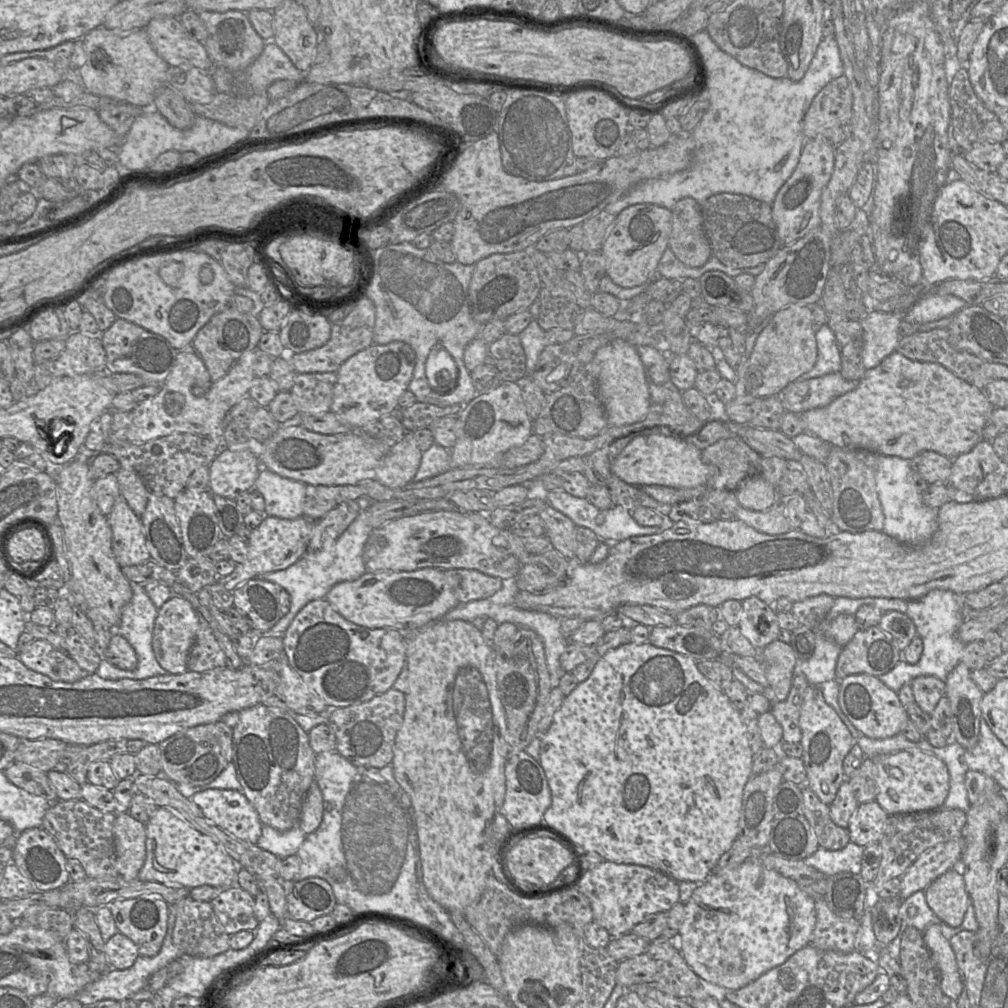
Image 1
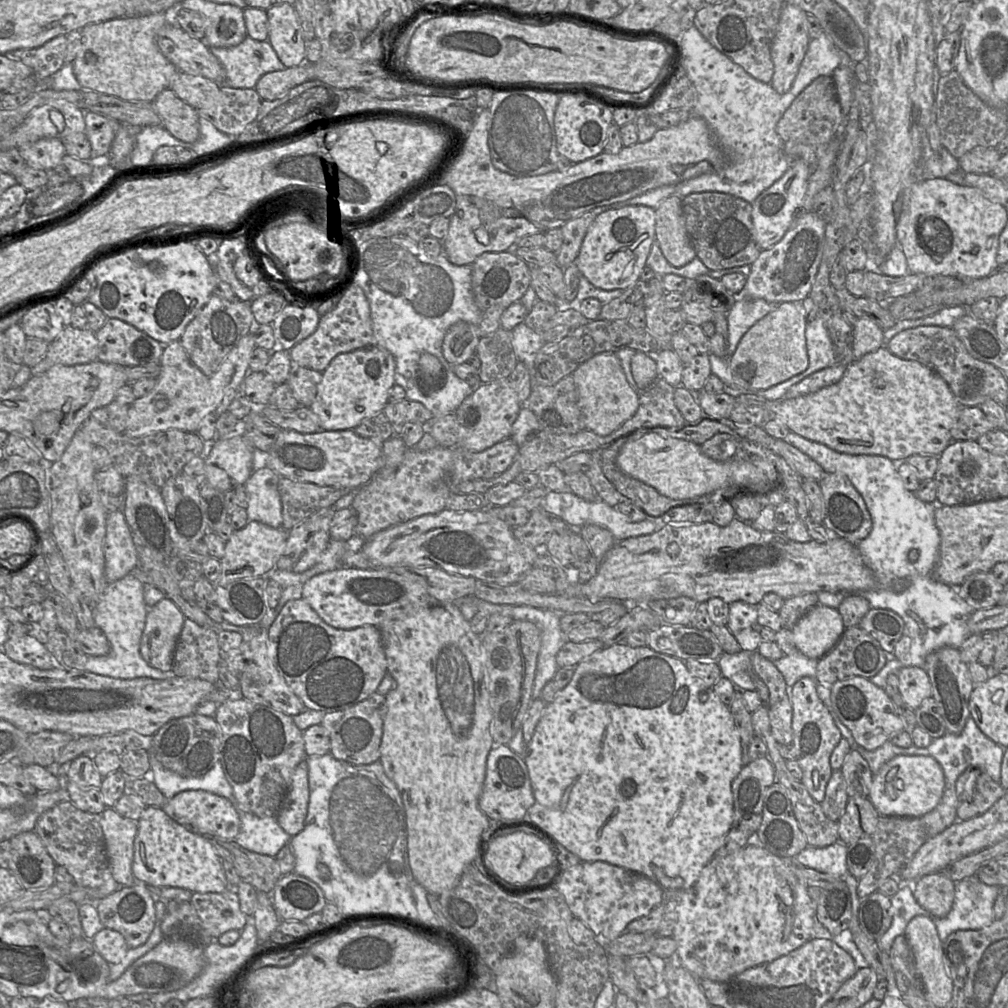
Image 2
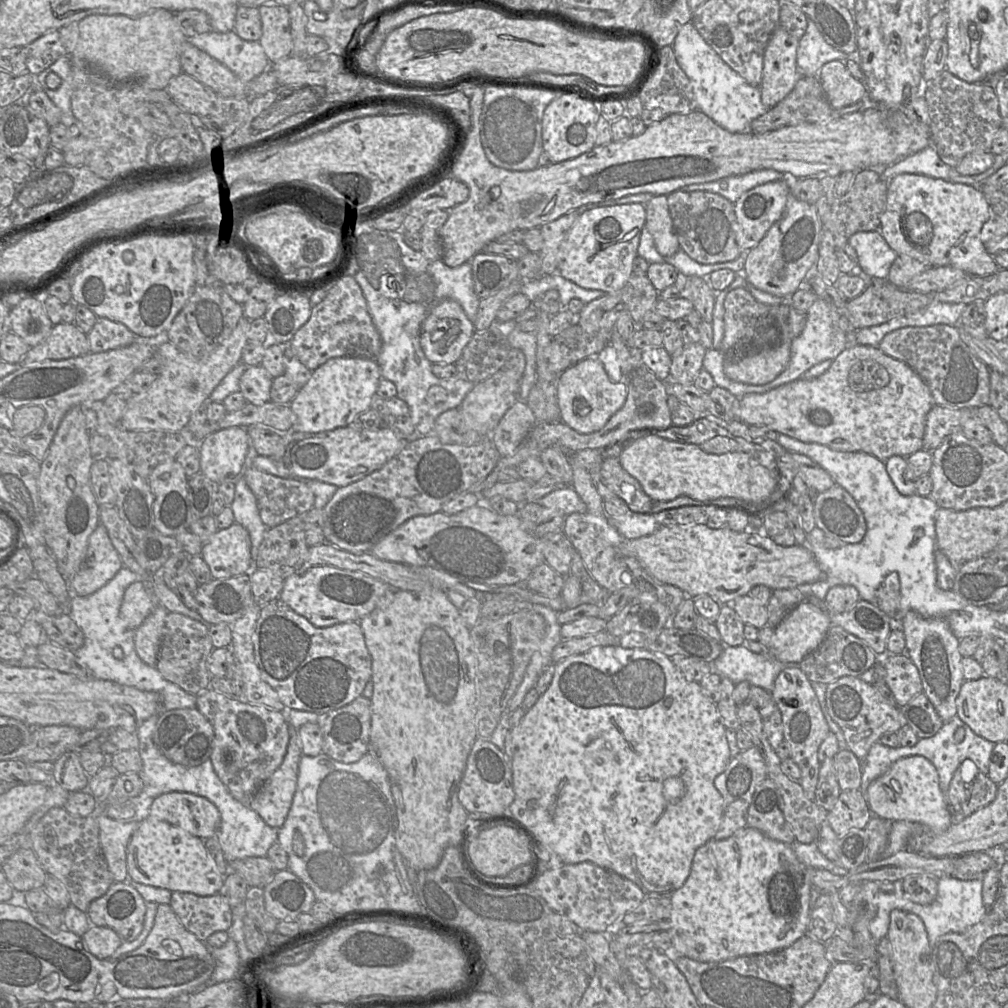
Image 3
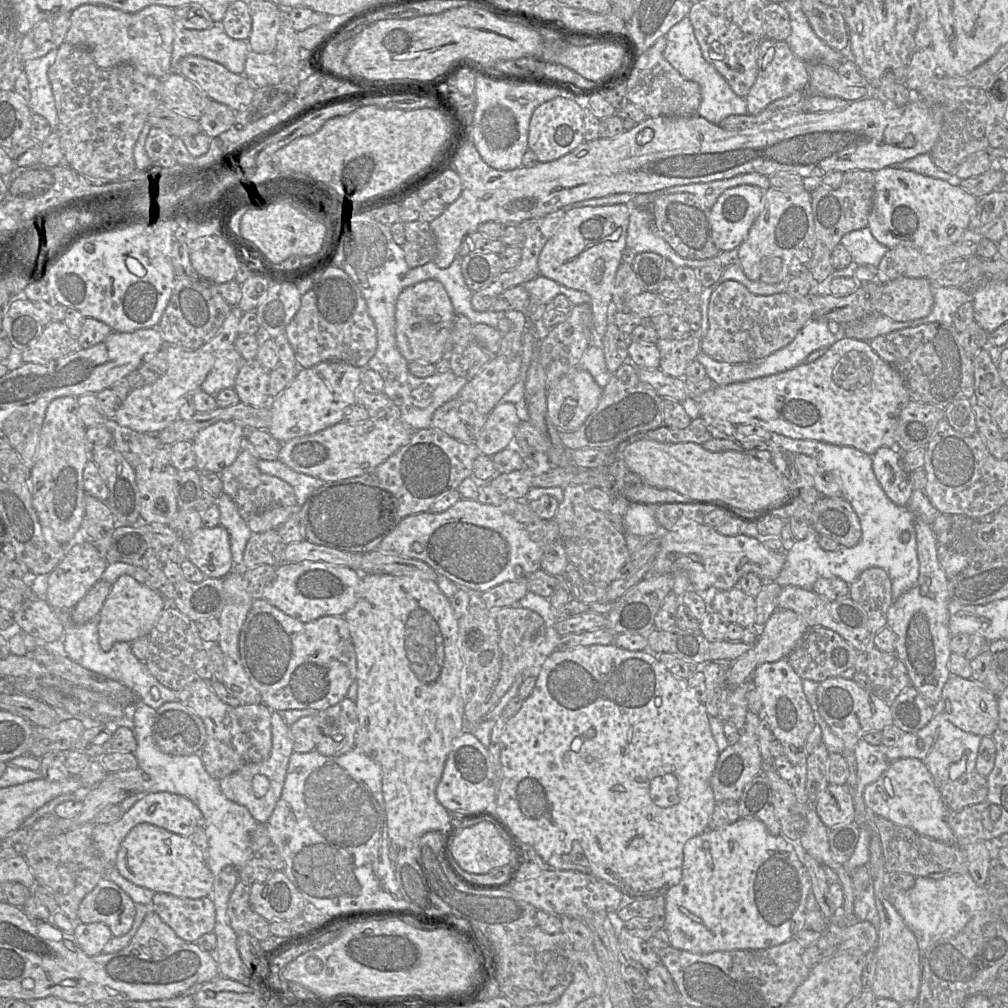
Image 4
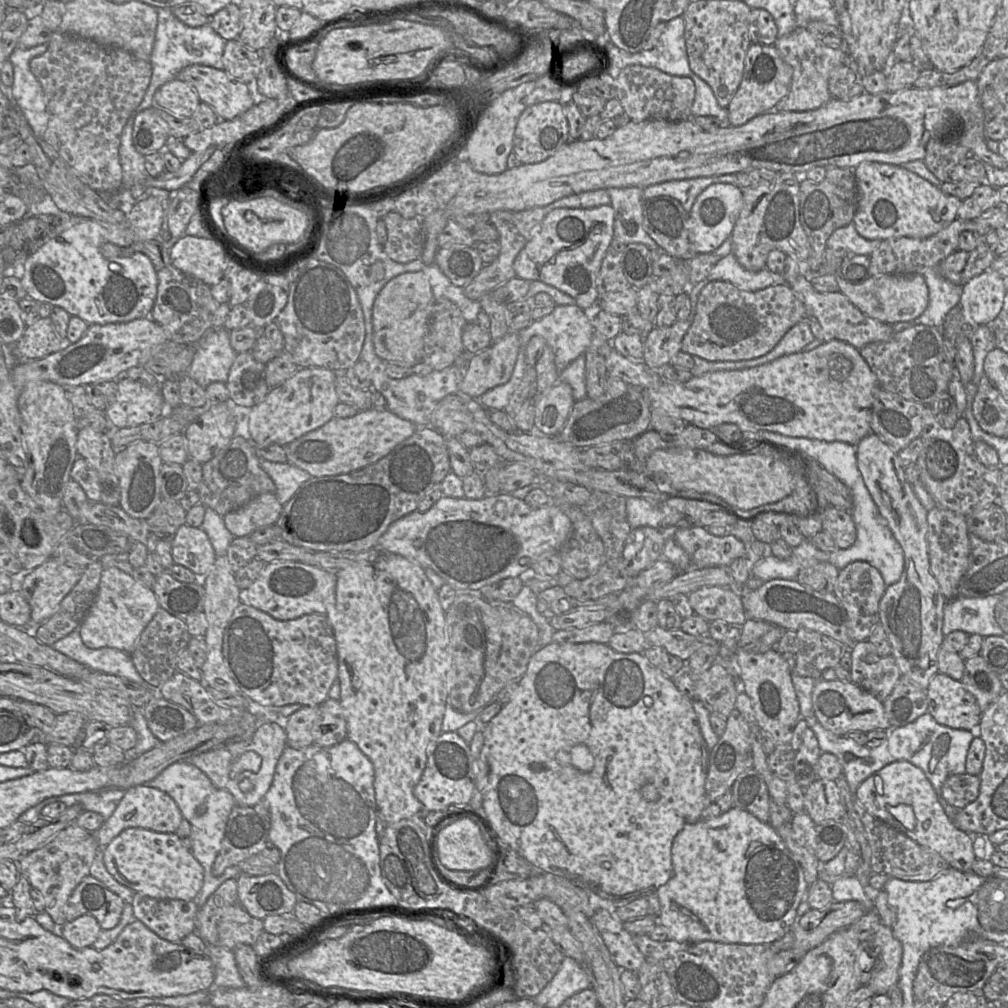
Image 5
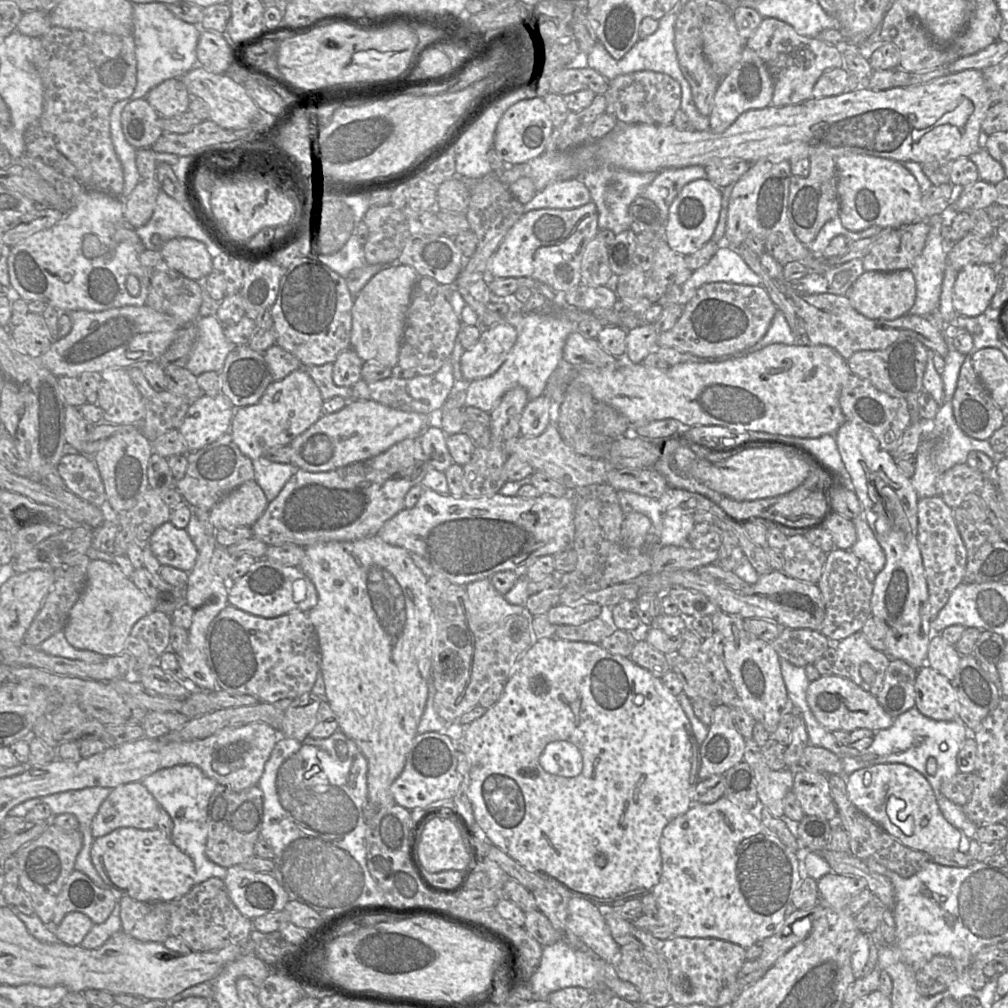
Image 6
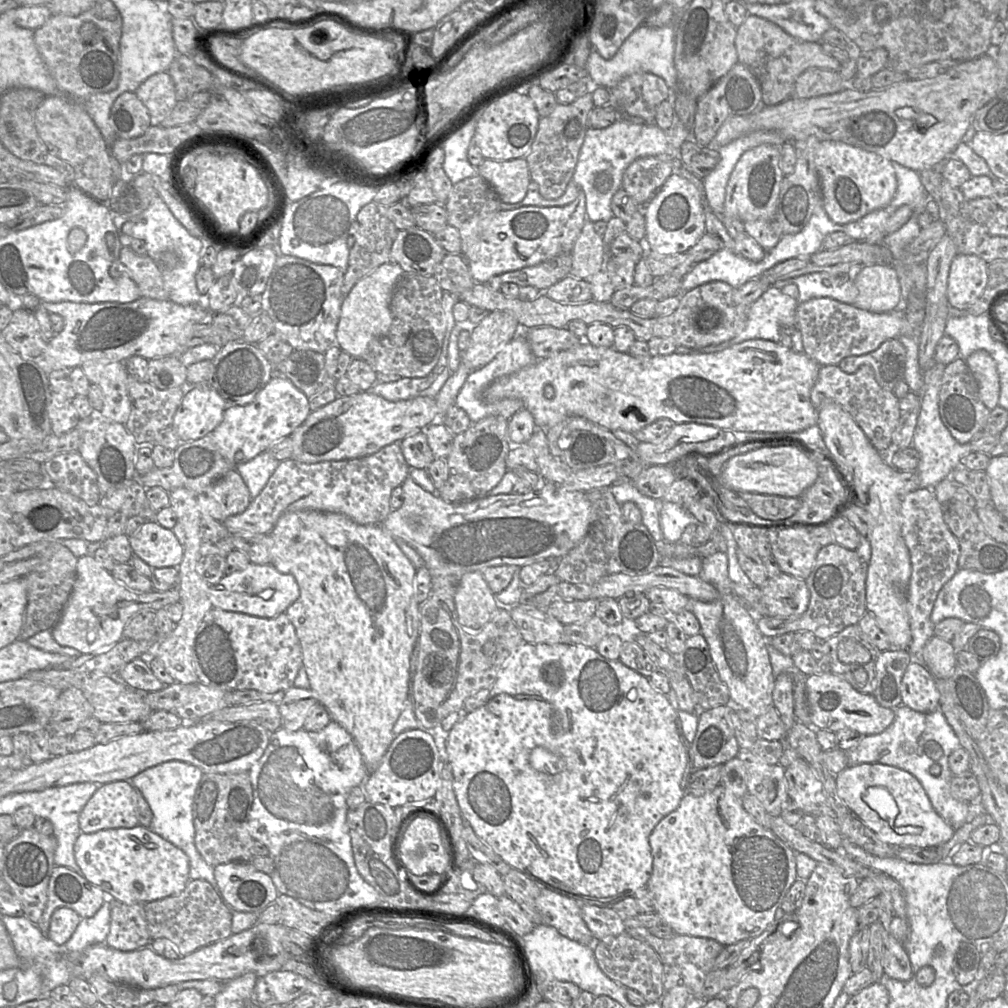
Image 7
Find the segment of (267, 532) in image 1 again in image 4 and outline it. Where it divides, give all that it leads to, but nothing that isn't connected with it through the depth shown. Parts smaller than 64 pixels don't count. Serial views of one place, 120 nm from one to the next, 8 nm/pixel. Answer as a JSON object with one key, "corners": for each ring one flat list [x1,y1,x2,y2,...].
{"corners":[[221,525,201,527,187,541,187,560,199,568,206,578,224,579,235,569,229,533]]}

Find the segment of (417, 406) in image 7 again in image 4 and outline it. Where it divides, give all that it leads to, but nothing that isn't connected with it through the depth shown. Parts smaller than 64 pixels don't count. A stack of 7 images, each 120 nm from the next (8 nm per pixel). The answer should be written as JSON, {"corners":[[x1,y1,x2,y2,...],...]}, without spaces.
{"corners":[[368,419,350,424,345,421,318,433,294,438,282,443,279,461,296,472,334,482,361,476,386,461,407,444,415,430,402,422]]}

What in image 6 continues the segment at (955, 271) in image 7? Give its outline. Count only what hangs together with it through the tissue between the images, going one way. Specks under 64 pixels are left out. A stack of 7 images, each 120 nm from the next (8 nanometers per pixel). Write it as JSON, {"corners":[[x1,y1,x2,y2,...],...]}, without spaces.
{"corners":[[969,264,961,269,953,286,952,303,957,314,975,317,989,311,997,290,996,267]]}

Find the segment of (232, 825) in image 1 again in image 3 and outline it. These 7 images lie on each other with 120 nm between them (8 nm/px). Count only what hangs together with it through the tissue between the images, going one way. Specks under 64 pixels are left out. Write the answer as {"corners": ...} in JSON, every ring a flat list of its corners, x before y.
{"corners":[[168,792,155,797,149,815,203,840,216,835,220,824,218,808,207,798,188,792]]}

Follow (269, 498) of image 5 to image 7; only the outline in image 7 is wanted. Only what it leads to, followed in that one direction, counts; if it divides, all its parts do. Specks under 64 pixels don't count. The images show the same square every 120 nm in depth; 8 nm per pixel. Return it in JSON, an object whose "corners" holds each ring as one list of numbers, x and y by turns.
{"corners":[[234,469,198,494,196,499,201,514,223,522,230,516,243,513,253,498,242,477]]}

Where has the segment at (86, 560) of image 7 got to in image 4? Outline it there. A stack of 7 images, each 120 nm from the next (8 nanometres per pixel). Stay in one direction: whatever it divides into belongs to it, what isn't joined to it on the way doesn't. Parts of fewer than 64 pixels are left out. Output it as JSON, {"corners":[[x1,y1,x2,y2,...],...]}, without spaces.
{"corners":[[129,575,120,576,111,584,110,592,97,615,100,647,106,652,116,642,132,643,149,635,165,607,165,599,158,591,139,583]]}

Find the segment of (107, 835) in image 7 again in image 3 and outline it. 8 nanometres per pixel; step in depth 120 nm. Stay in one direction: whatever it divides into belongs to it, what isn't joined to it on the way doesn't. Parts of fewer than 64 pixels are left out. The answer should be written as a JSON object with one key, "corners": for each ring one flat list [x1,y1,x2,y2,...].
{"corners":[[151,815,131,836,127,845,127,869,134,881,172,892,213,896,221,893,224,885,224,876,220,874,203,839]]}

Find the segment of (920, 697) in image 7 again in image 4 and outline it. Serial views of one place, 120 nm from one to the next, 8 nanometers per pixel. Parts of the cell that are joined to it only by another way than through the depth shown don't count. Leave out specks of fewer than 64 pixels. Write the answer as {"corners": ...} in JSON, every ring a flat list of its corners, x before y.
{"corners":[[951,674,942,689,941,699,933,708,935,713,942,713,959,729,981,737,991,737,997,727,997,696,971,678,965,679]]}

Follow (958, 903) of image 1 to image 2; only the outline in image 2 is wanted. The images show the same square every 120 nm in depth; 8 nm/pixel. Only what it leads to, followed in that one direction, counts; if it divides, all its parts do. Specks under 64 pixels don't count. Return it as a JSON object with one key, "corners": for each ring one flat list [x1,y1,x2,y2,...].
{"corners":[[943,873,921,877,912,883,917,903,936,917,945,917,951,911,955,897,955,882]]}

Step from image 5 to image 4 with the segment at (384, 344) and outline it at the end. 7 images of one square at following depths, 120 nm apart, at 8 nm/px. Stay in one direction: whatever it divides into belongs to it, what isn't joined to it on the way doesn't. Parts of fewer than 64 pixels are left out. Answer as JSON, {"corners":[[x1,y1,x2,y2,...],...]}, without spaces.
{"corners":[[426,280,405,288,395,306,395,338,401,355,408,361,418,364,435,364,446,357,446,343,450,337,456,312,444,286,436,280]]}

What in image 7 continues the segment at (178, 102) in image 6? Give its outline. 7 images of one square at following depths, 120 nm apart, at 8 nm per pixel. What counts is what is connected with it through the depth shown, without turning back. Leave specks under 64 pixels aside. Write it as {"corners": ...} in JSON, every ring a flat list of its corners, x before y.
{"corners":[[167,72,148,77,140,84,135,94,147,108,152,125,160,125,178,101,173,81]]}

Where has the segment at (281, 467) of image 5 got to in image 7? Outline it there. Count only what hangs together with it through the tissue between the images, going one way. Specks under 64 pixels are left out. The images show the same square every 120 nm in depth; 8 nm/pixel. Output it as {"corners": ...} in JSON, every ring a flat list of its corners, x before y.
{"corners":[[265,451,249,461,237,464,235,470,247,485,252,498,255,498,265,487,279,463,280,461]]}

